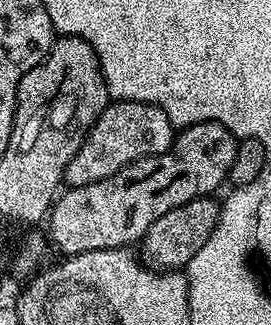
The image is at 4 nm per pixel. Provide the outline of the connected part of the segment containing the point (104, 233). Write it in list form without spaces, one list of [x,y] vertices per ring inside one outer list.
[[[205,120],[181,129],[174,137],[174,144],[164,154],[156,154],[148,158],[140,158],[131,164],[125,164],[116,174],[104,178],[100,182],[92,182],[79,188],[67,187],[55,199],[49,213],[49,243],[62,251],[63,257],[84,254],[92,250],[108,250],[134,246],[141,241],[143,234],[156,222],[156,218],[164,218],[168,210],[176,210],[176,206],[184,206],[198,196],[217,193],[217,188],[227,183],[232,162],[236,158],[239,137],[232,135],[223,124],[214,120]]]

